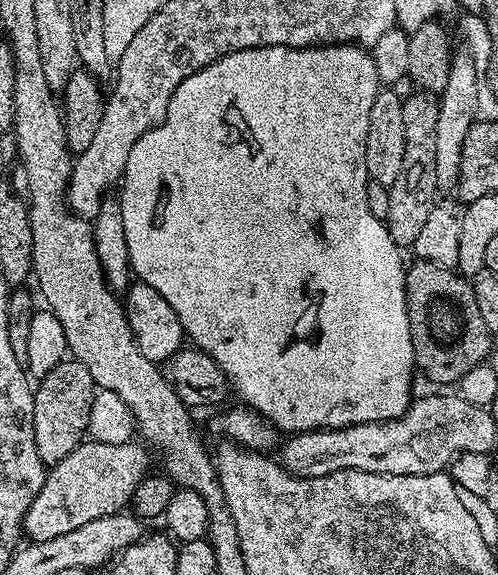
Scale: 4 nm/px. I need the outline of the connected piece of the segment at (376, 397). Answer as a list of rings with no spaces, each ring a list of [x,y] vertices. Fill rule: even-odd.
[[[327,44],[317,48],[272,46],[271,48],[249,48],[248,50],[233,52],[208,66],[204,66],[204,70],[184,78],[184,82],[180,82],[180,86],[176,86],[176,90],[168,102],[166,116],[152,130],[145,132],[140,138],[140,142],[136,142],[136,146],[132,146],[132,154],[128,154],[126,169],[120,181],[122,196],[120,195],[118,206],[123,214],[124,235],[127,239],[128,258],[133,275],[141,283],[152,286],[152,290],[156,290],[156,294],[160,294],[160,298],[164,298],[164,302],[168,302],[168,306],[172,306],[172,310],[176,310],[176,318],[180,318],[180,326],[185,339],[193,347],[211,356],[216,362],[216,366],[220,366],[220,370],[224,370],[226,379],[230,381],[231,389],[235,393],[238,391],[238,396],[242,399],[239,401],[245,407],[253,408],[265,420],[269,420],[282,434],[316,432],[320,428],[346,428],[350,424],[367,424],[377,420],[396,420],[406,413],[412,399],[410,379],[416,376],[416,365],[414,363],[414,346],[410,340],[410,326],[408,324],[406,268],[402,265],[401,254],[398,253],[401,252],[399,245],[394,243],[385,223],[378,220],[376,214],[372,214],[372,210],[368,210],[368,202],[366,201],[366,186],[371,183],[368,166],[366,165],[368,118],[372,114],[372,102],[376,102],[379,91],[380,81],[376,74],[374,57],[367,49],[356,44]]]

